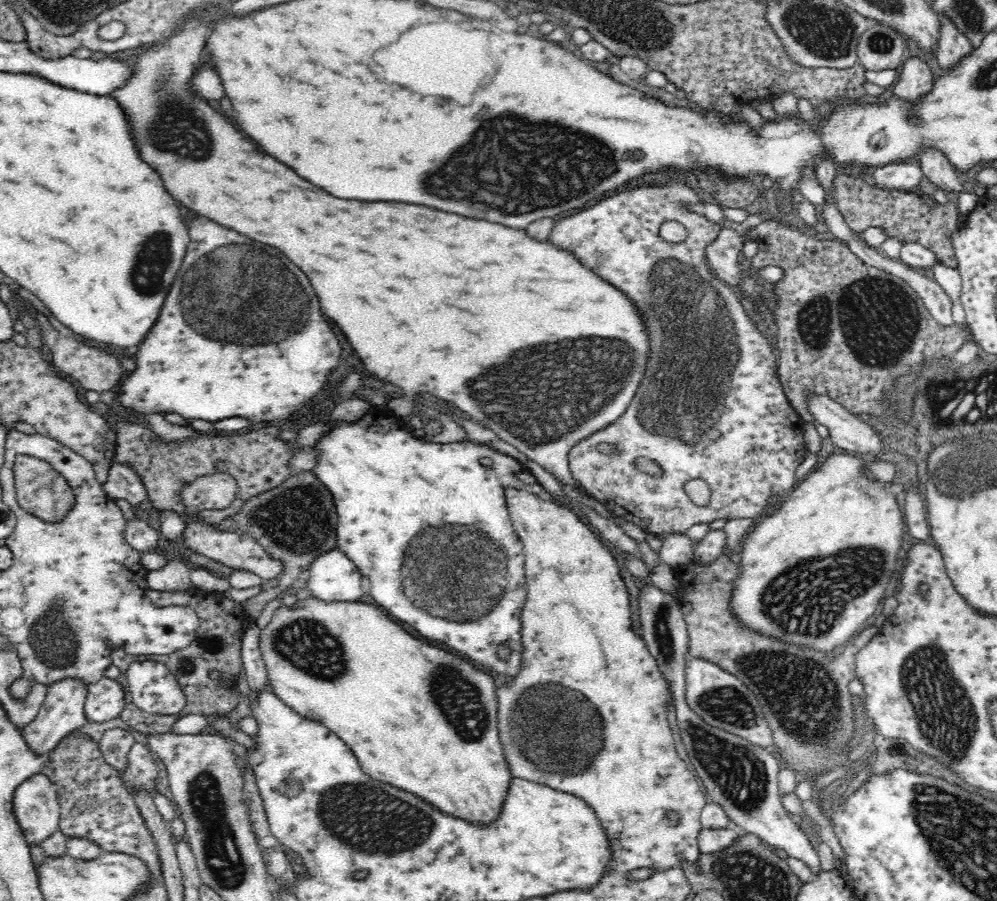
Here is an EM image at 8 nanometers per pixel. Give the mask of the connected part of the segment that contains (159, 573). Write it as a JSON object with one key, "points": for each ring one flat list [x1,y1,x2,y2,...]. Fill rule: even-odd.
{"points":[[168,560,166,566,146,572,146,582,152,590,188,590,193,588,189,569,180,560]]}

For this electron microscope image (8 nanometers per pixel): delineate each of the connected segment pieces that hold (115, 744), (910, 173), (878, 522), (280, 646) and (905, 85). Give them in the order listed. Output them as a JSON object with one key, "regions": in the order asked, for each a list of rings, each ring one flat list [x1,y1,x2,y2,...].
{"regions":[[[120,728,106,731,99,742,100,751,104,754,106,763,116,768,122,777,128,770,128,754,134,744,133,730]],[[918,161,905,163,890,163,882,168,873,168,870,172,874,187,882,191,912,192,918,187,921,178,921,165]],[[833,452,817,471,800,479,777,505,752,524,753,530,743,538,738,576,732,580,730,592,730,611,740,625,786,644,830,652,853,638,852,632,874,616,896,570,894,562,905,520,894,499,901,491,898,485,866,479,862,473,864,458,850,452]],[[315,596,304,600,296,600,292,606,281,605,263,628,260,628,260,638,258,638,258,647,264,659,266,667,266,677,270,690,291,710,301,714,306,719,318,722,326,726,331,732,334,732,358,758,362,770,372,776,374,780,388,782,392,786,398,786,406,792,412,792,432,806,440,808,442,812,464,818,474,824,488,824,498,818,502,810,502,802,506,798,508,786,510,786,510,770,502,754,502,746,498,740,498,726,496,726,496,712,498,712,498,702,496,702,496,682,490,674,474,668,470,662,466,662,462,656,458,658,456,654,450,654,438,646,430,646,412,634,408,634,400,624,396,624,391,617,386,616,380,608,362,601,344,601,332,600,325,602]],[[910,55,902,62,902,70,892,92,905,100,916,100,922,94,930,92,934,82,928,63,917,55]]]}

